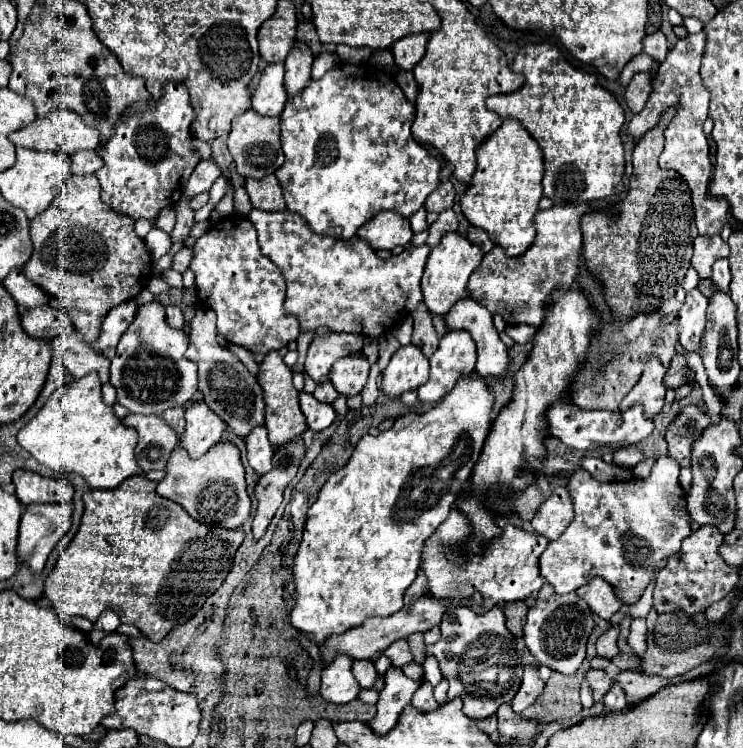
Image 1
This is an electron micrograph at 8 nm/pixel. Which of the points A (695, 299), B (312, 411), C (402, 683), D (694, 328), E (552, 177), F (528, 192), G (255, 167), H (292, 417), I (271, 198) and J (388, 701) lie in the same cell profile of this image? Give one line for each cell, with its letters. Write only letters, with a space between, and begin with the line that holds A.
A D
B
C J
E
F
G
H
I

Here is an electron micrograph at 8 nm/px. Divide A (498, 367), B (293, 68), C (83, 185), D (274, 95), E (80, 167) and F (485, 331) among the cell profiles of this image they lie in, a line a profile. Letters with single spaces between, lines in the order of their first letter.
A F
B
C
D
E

